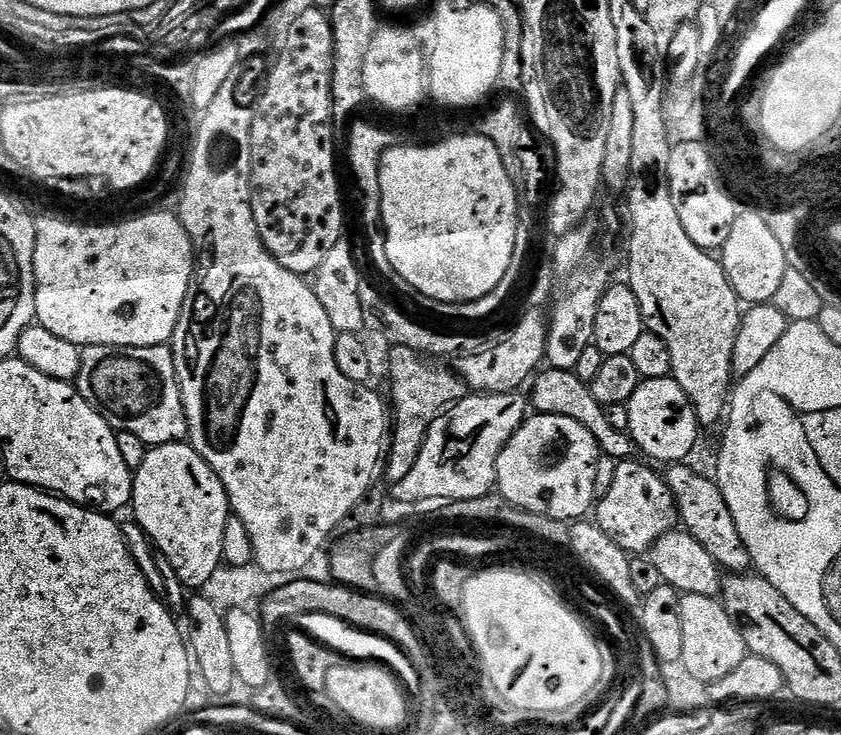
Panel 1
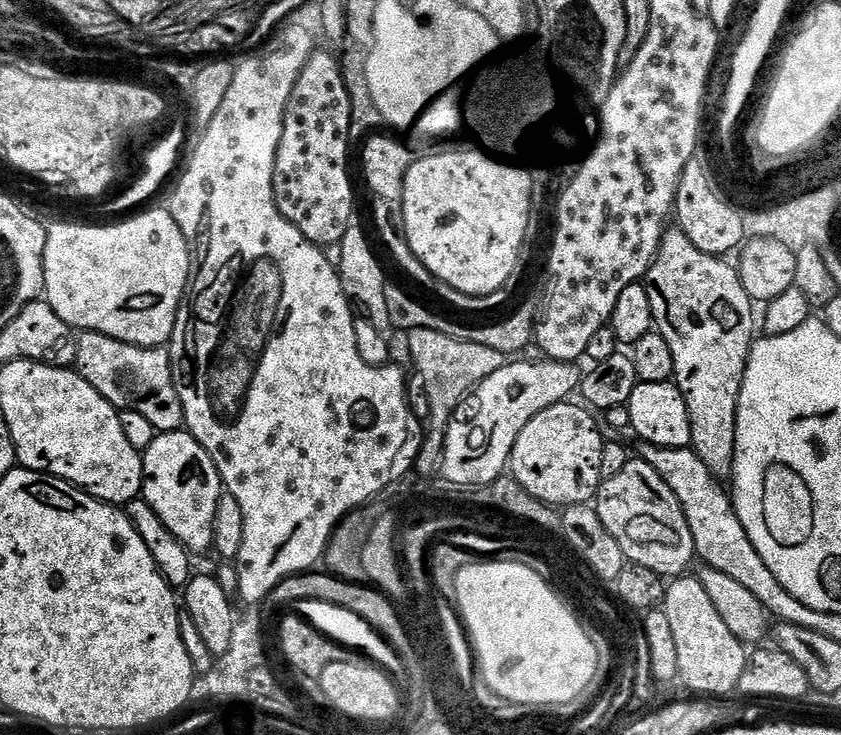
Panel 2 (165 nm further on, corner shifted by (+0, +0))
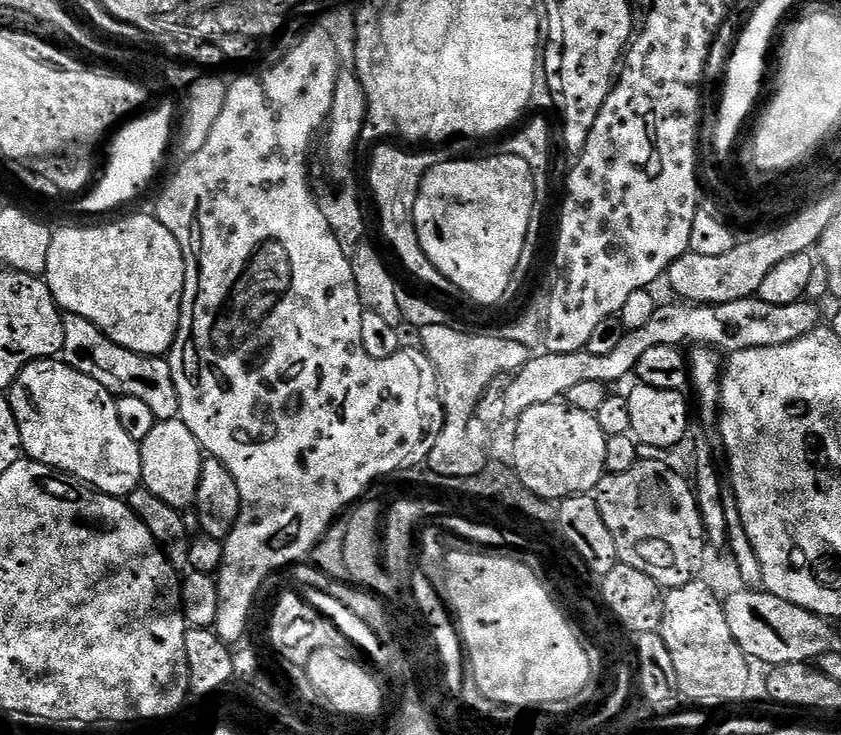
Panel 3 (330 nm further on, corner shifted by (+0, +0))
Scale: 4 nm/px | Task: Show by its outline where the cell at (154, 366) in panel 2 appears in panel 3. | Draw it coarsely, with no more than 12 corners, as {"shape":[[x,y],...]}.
{"shape":[[78,314],[64,316],[62,359],[113,396],[180,415],[164,356],[126,350]]}

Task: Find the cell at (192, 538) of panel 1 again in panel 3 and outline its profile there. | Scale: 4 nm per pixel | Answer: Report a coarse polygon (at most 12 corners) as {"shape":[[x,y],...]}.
{"shape":[[180,419],[139,441],[142,484],[188,510],[206,456]]}

